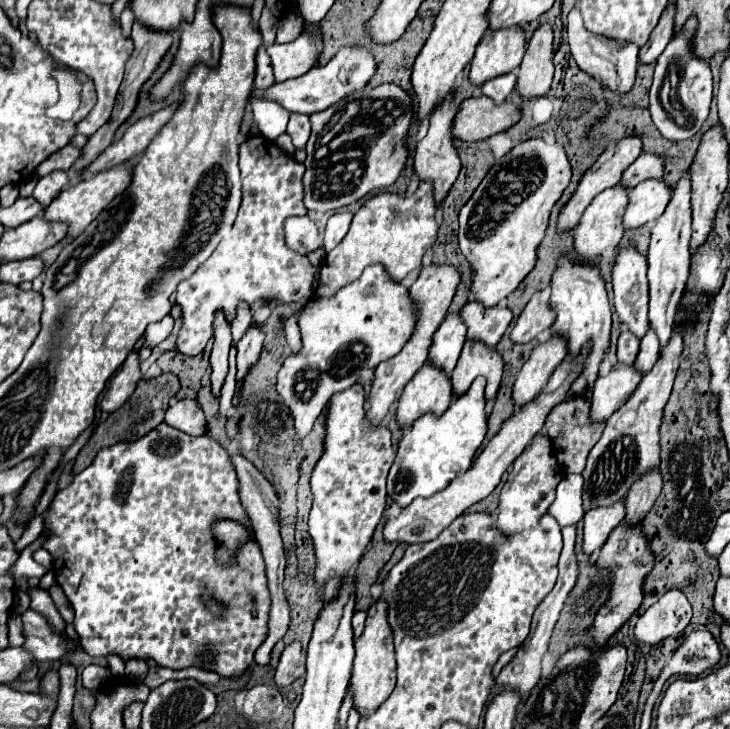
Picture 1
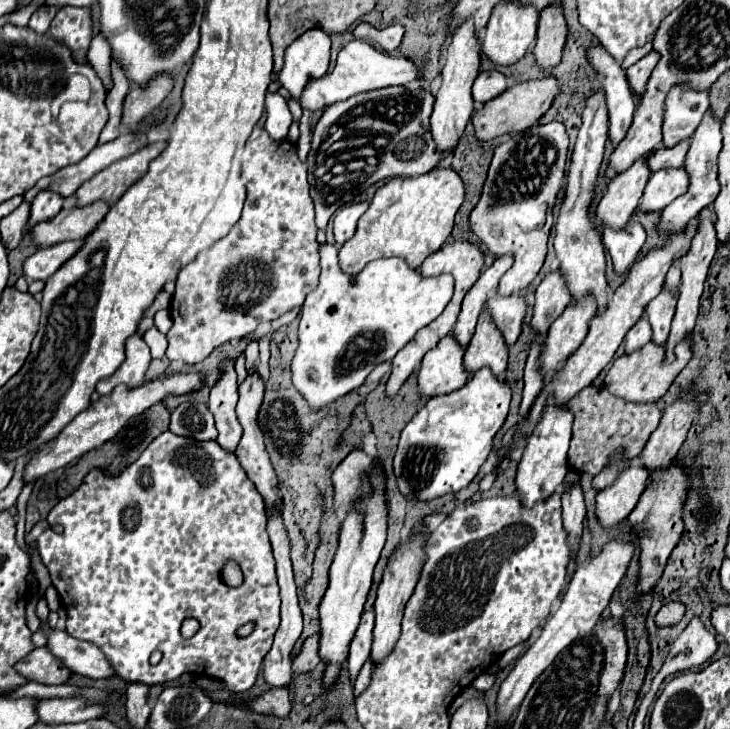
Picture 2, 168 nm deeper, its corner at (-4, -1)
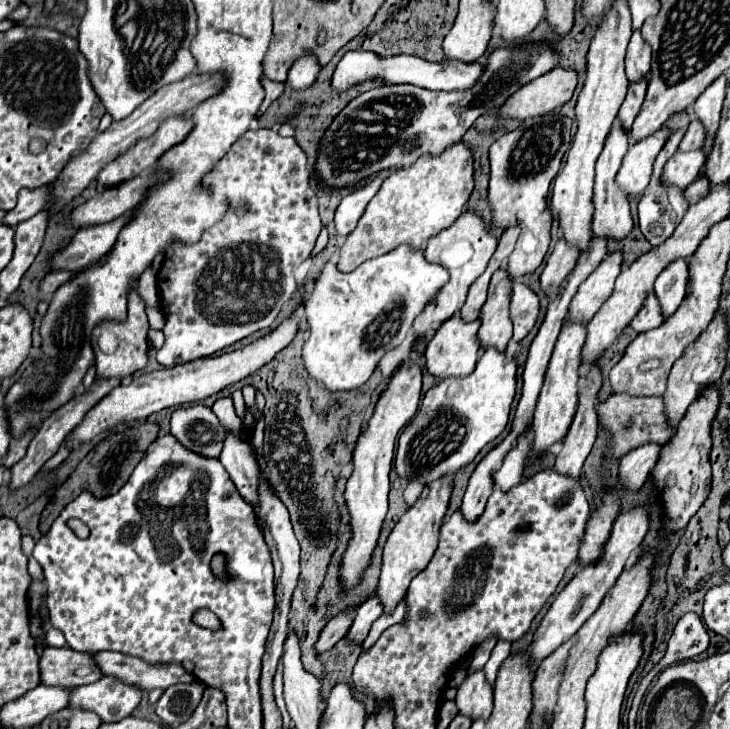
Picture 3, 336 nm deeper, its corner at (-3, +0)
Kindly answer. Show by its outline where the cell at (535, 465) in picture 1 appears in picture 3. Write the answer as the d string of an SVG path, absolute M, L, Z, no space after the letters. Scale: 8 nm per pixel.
M563 322L559 340L555 342L553 356L545 374L545 382L537 400L535 418L533 418L533 448L537 454L547 452L553 444L561 442L567 434L573 414L577 410L577 382L579 382L579 366L581 366L581 350L587 338L585 322Z

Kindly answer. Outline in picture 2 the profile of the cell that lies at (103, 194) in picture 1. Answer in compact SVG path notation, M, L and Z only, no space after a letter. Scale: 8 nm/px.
M164 141L152 143L134 155L120 159L118 163L112 163L112 167L106 167L98 175L94 175L88 183L84 183L76 191L76 205L84 207L94 201L104 201L108 205L114 205L128 187L132 187L136 181L144 177L144 171L148 171L148 163L160 155L160 151L166 147Z

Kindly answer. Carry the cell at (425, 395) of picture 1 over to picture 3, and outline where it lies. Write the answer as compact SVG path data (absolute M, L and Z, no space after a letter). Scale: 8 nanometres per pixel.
M453 314L449 318L449 322L443 322L443 326L439 326L439 330L435 332L435 336L429 340L429 346L425 350L425 358L427 358L427 370L437 378L437 382L445 380L445 378L463 378L467 374L471 374L471 370L475 368L477 362L477 354L479 354L479 340L477 340L477 330L479 330L479 322L465 322L459 314Z

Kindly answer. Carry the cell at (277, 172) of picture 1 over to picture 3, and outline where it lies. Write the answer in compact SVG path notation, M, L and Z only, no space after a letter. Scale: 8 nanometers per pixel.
M247 130L203 182L215 186L215 190L223 190L229 208L211 230L203 232L203 238L195 242L195 246L179 246L179 242L175 242L175 246L167 248L157 274L159 308L165 314L165 344L155 356L157 362L167 368L211 356L245 336L269 328L295 294L295 270L309 258L323 226L317 196L309 184L307 156L295 138L283 138L275 130Z

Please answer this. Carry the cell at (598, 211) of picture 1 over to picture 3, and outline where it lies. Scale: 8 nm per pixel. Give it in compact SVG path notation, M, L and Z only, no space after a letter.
M663 126L661 130L647 136L639 144L635 142L629 146L629 150L623 158L621 170L617 174L617 184L621 188L625 188L627 194L643 194L643 190L647 188L649 178L651 178L653 162L655 162L657 154L661 152L661 146L665 146L671 132L673 132L673 128Z

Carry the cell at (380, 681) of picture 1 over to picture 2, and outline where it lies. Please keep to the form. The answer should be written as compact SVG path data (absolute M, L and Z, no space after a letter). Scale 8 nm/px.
M416 529L414 535L410 537L410 541L396 549L396 553L392 555L392 559L388 561L388 565L384 569L384 577L382 577L380 587L378 587L378 597L376 597L376 605L374 605L376 625L374 625L374 641L372 641L372 651L370 651L370 659L372 659L374 667L378 663L382 663L392 653L392 647L396 645L396 639L400 637L402 613L404 613L406 601L410 599L410 595L416 587L420 563L424 563L424 551L422 551L424 541L426 541L426 531L420 533L420 529Z

